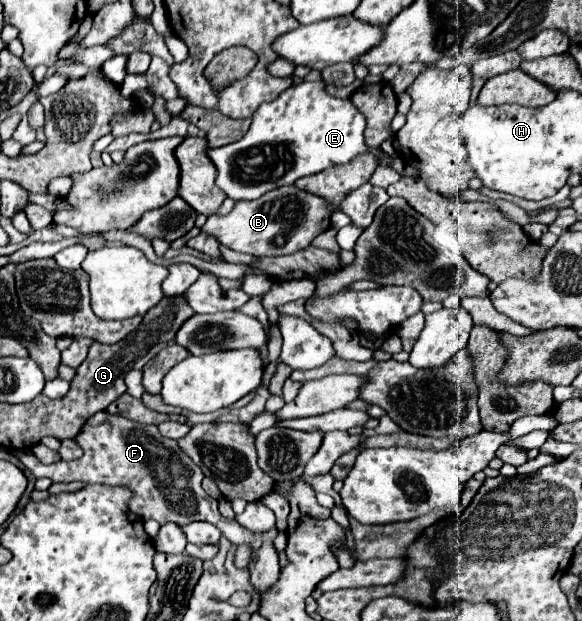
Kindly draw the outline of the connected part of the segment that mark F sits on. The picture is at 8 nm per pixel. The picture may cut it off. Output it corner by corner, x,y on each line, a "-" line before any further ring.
98,412
96,416
92,416
88,420
88,424
80,430
80,436
74,436
74,442
82,448
82,458
72,460
72,462
56,462
56,464
42,464
38,462
38,458
34,454
29,454
26,450
19,450
18,460
36,476
48,476
52,482
84,482
84,484
104,484
104,486
126,486
132,492
132,500
128,502
128,508
140,516
140,518
152,518
158,524
166,524
166,522
174,522
178,526
186,526
188,522
194,520
204,520
214,524
216,528
220,528
220,532
232,542
232,544
250,544
254,550
254,558
250,564
250,578
252,584
260,590
266,592
280,576
280,564
278,564
278,552
274,552
272,548
272,540
276,538
276,528
266,532
266,534
252,534
248,530
244,530
236,520
228,520
224,516
220,516
218,512
218,502
214,498
210,498
204,490
202,490
202,470
200,466
196,466
192,462
192,458
182,452
182,448
178,448
176,440
164,438
158,432
158,426
148,426
148,424
140,424
134,420
128,420
124,416
112,416
108,412

